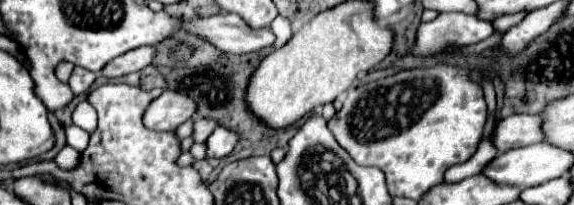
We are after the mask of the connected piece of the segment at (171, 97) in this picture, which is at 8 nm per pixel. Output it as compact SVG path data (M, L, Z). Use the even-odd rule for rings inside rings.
M165 89L147 109L143 123L153 131L173 131L195 115L195 101L187 93Z

